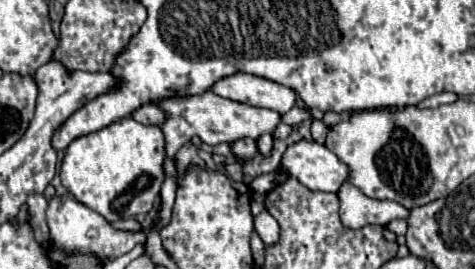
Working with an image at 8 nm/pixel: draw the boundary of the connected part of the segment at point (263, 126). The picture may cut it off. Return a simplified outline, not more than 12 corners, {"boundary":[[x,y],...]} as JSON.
{"boundary":[[212,91],[156,103],[166,119],[166,181],[156,229],[174,207],[174,155],[272,133],[280,113]]}

